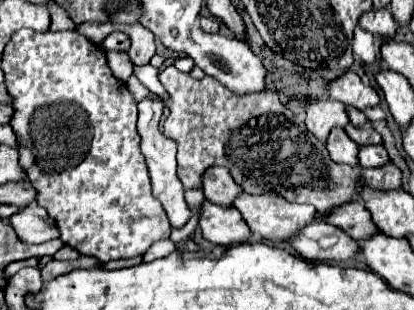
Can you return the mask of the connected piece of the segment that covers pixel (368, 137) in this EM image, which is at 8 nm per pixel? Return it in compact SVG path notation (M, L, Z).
M349 125L349 129L345 129L345 133L361 147L361 145L383 145L383 139L381 135L371 127L367 125L365 129L357 129L353 125Z

